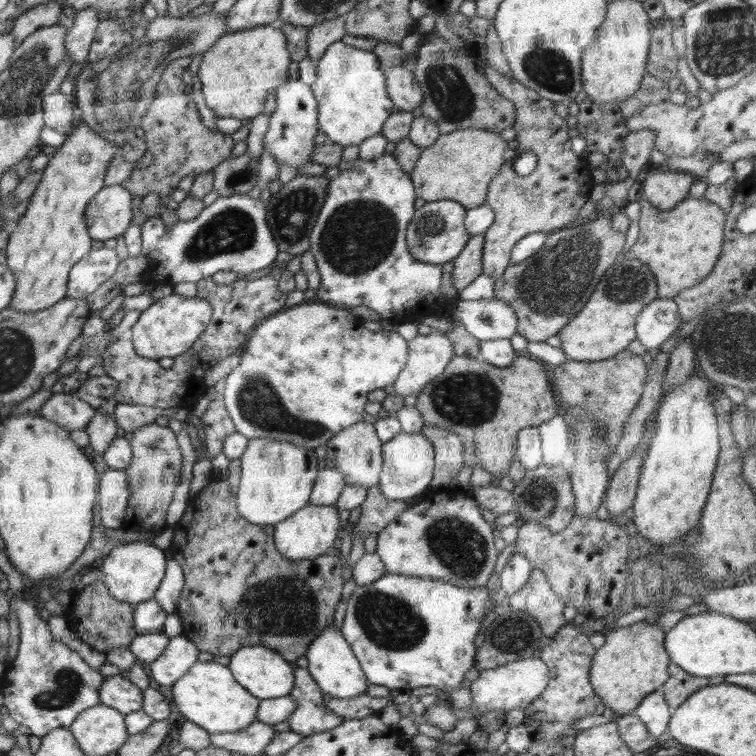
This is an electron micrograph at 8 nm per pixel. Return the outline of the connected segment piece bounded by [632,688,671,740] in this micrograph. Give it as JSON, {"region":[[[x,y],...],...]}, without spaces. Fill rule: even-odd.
{"region":[[[658,688],[652,694],[644,697],[632,713],[642,721],[646,730],[656,739],[660,740],[665,735],[671,712],[662,688]]]}

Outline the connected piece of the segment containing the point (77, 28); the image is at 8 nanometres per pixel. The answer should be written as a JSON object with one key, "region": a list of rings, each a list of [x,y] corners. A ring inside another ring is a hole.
{"region":[[[92,7],[78,11],[74,25],[67,32],[66,48],[74,64],[86,60],[99,23],[98,11]]]}

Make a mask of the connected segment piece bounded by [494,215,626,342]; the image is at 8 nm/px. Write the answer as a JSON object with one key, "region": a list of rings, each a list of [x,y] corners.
{"region":[[[603,215],[586,224],[547,233],[546,244],[532,257],[510,266],[495,280],[494,296],[508,304],[518,318],[517,332],[528,342],[542,342],[558,334],[582,311],[604,272],[618,262],[626,235],[616,232]]]}

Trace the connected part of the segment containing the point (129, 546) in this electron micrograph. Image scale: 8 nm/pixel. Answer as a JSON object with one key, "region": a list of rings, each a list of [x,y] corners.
{"region":[[[146,540],[118,545],[104,556],[102,580],[114,598],[135,606],[153,598],[165,575],[166,557],[165,551]]]}

